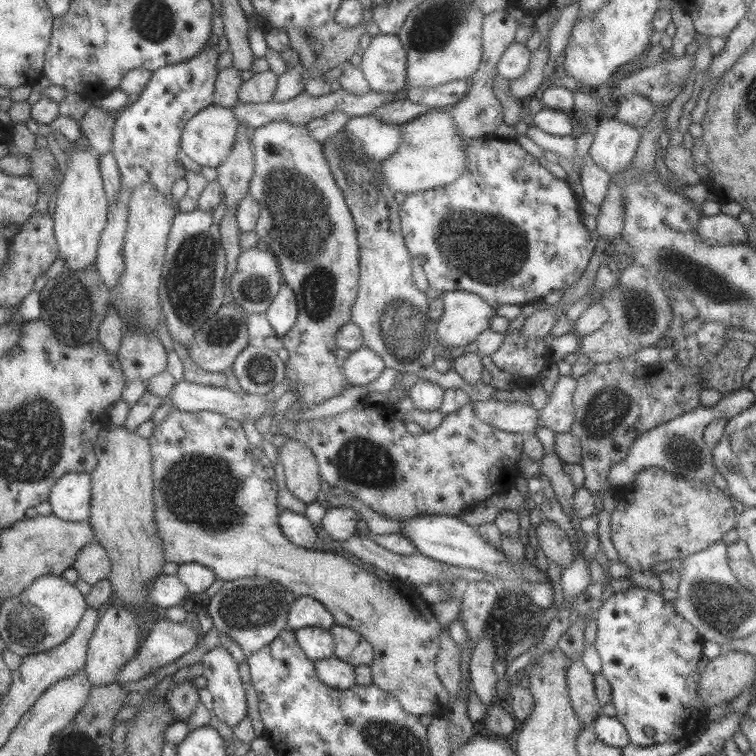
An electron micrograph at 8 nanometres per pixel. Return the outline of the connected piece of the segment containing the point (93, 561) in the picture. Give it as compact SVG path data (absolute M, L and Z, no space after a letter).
M92 539L78 552L73 568L78 571L79 578L94 586L111 576L112 561L104 546Z

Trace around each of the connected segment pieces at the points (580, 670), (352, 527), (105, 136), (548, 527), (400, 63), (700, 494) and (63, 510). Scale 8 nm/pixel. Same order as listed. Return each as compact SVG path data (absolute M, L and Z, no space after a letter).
M578 658L572 660L566 676L575 713L581 718L585 727L594 728L594 721L603 712L595 693L595 674L586 669L582 658Z
M352 502L348 506L330 507L321 520L323 529L336 541L344 542L357 534L356 523L360 520L360 514L352 508Z
M91 105L82 117L81 128L90 141L91 148L98 155L106 154L112 150L112 135L116 114Z
M543 517L537 527L537 539L544 555L560 567L566 568L574 562L572 540L557 522Z
M397 35L374 36L363 53L361 65L372 92L400 94L406 86L407 50Z
M650 467L645 468L644 470L638 472L636 479L628 486L621 486L616 490L618 496L618 505L616 510L610 514L611 515L611 541L613 542L613 546L618 551L618 561L621 564L626 565L630 569L630 575L627 577L634 582L636 586L642 588L649 588L650 590L654 590L659 592L663 589L661 580L659 579L658 572L657 574L652 573L652 567L661 561L674 561L676 559L686 559L688 556L692 554L696 554L701 552L702 550L706 550L710 546L713 546L716 541L722 540L722 536L726 534L732 528L735 528L737 523L738 514L734 511L733 507L733 499L727 494L727 492L721 491L718 489L713 481L696 481L696 483L692 483L692 481L688 481L688 479L682 479L682 477L674 477L674 475L670 475L670 473L666 472L663 468L658 467Z
M68 472L50 489L48 502L52 505L53 515L68 522L89 522L92 501L92 476L87 473Z

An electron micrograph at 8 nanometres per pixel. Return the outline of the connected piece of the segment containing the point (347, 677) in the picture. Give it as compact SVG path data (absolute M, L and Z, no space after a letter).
M336 655L315 661L318 678L325 685L348 690L356 685L356 670L352 663L340 660Z

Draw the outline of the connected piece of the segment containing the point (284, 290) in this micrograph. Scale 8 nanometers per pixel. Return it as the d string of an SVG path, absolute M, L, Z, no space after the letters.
M282 283L278 294L265 312L275 334L283 336L296 324L299 306L294 290Z

